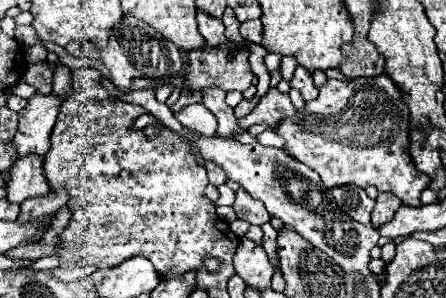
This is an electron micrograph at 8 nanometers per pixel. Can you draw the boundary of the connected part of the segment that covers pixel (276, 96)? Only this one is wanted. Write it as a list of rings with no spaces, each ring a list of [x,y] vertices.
[[[270,87],[268,93],[260,97],[256,107],[246,117],[240,119],[240,127],[248,131],[256,123],[266,123],[270,129],[274,129],[280,119],[294,115],[294,111],[296,109],[292,107],[290,97],[286,93],[280,93],[276,87]]]

